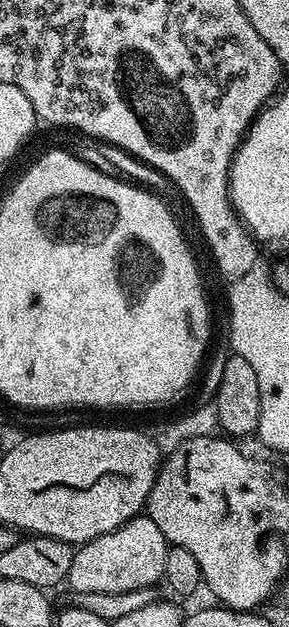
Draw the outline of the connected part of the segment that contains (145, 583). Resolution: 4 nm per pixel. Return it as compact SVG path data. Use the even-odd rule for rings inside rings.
M147 517L126 519L123 526L95 537L90 543L80 544L74 550L67 587L70 587L73 593L80 595L83 593L127 593L144 587L156 588L157 582L160 584L165 577L165 562L169 548L170 544L165 542L163 533L159 533L159 525L155 525L155 521Z

